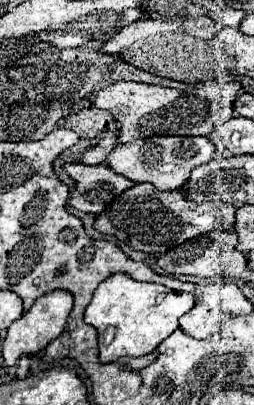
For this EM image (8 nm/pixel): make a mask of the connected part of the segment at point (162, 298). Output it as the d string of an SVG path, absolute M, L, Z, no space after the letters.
M128 274L108 276L96 290L94 298L86 308L84 320L92 324L100 338L108 326L116 326L116 336L112 344L100 342L100 362L108 364L122 356L144 356L150 354L162 340L166 340L176 328L182 314L194 306L194 296L190 292L166 292L164 286L154 282L136 282Z

